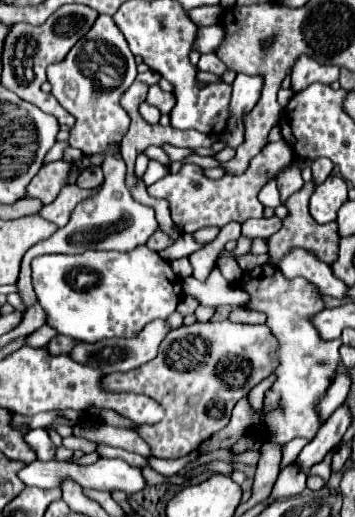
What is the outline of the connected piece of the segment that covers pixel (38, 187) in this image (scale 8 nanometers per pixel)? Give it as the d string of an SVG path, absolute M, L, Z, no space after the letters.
M65 160L49 162L29 182L27 196L39 198L43 204L49 204L59 196L61 188L69 182L69 176L71 176L71 164L69 162L65 162Z

